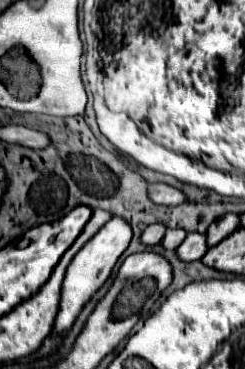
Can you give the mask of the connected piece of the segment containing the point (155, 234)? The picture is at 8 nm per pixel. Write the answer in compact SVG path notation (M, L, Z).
M153 223L153 225L149 225L149 227L143 231L141 241L143 241L145 245L155 245L155 243L159 243L159 241L163 239L163 233L167 233L167 227L165 227L165 225L159 225L159 223Z

